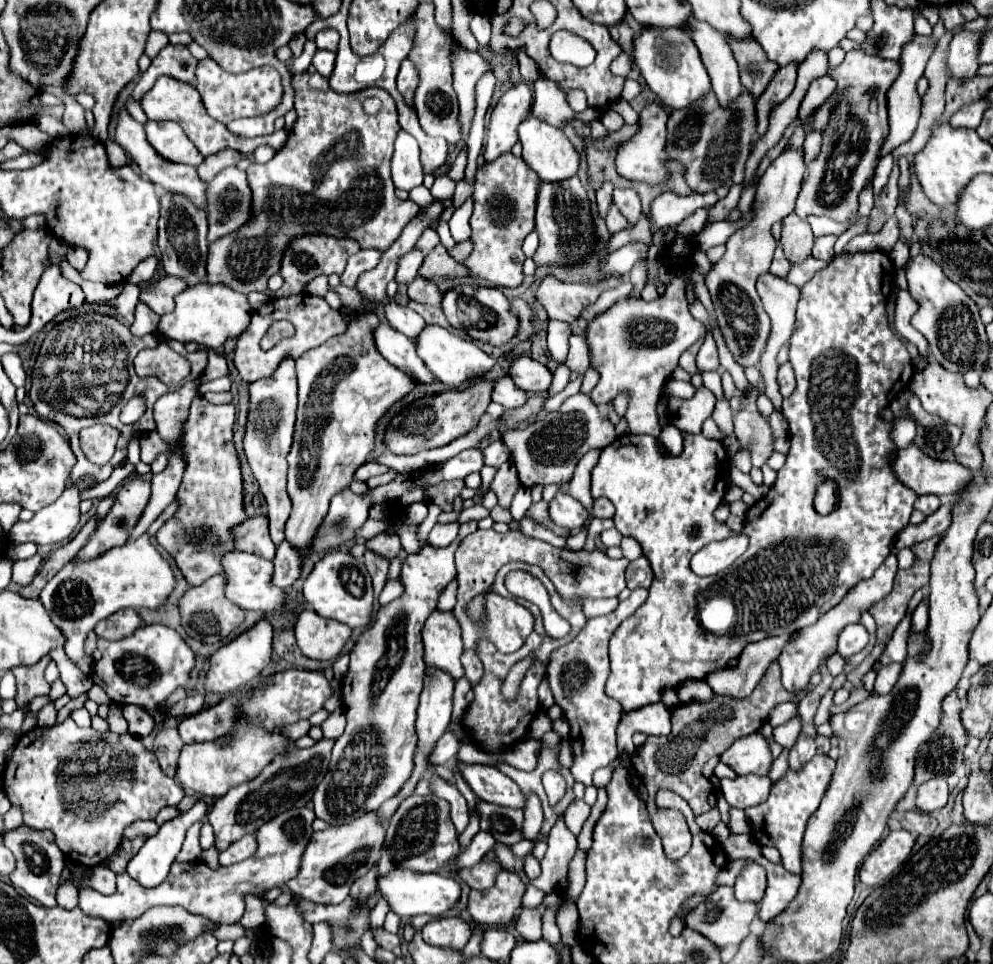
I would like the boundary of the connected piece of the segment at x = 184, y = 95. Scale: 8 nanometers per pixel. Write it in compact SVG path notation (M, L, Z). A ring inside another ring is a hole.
M160 76L156 80L156 84L152 86L152 90L148 90L142 96L142 102L140 104L142 104L144 114L150 120L174 120L174 122L178 122L182 126L182 130L186 132L186 136L196 144L196 148L204 156L214 154L214 152L224 150L224 148L234 148L240 154L250 156L254 152L254 148L258 148L262 144L266 144L266 146L270 146L270 148L274 148L278 152L278 150L282 150L284 140L286 140L284 136L278 136L278 132L286 132L286 130L276 130L272 136L260 136L260 138L242 138L242 136L232 134L226 128L226 124L216 122L216 120L210 120L210 116L206 116L206 112L202 112L202 100L198 100L198 90L192 84L174 80L170 76Z

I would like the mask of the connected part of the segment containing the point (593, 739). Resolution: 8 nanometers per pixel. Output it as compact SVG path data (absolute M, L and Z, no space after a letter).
M646 588L634 590L630 598L620 602L612 614L590 618L586 622L586 628L570 644L558 648L550 656L546 680L554 694L554 702L562 708L562 716L570 724L570 746L574 754L574 764L570 772L574 780L582 782L584 786L592 784L592 774L598 768L608 766L618 756L616 726L620 722L620 708L614 700L608 700L608 696L604 694L606 678L610 674L608 642L612 634L618 630L618 626L644 604L646 596Z

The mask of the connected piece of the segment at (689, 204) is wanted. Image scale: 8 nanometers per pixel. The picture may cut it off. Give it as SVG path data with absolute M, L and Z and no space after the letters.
M664 192L654 198L650 208L650 232L656 232L664 226L676 226L686 216L690 216L700 206L714 206L718 202L714 192L706 194L690 194L690 196L676 196Z

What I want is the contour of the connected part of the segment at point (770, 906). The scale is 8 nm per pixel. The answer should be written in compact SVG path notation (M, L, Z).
M761 854L754 860L756 864L760 864L766 870L766 876L768 876L766 896L760 904L760 918L766 922L766 920L772 920L774 916L778 916L782 910L786 910L786 906L796 898L798 886L800 886L800 876L790 874L782 866L768 862Z

